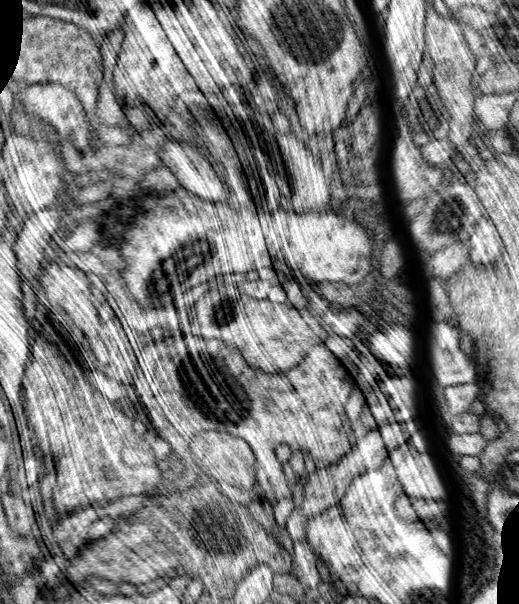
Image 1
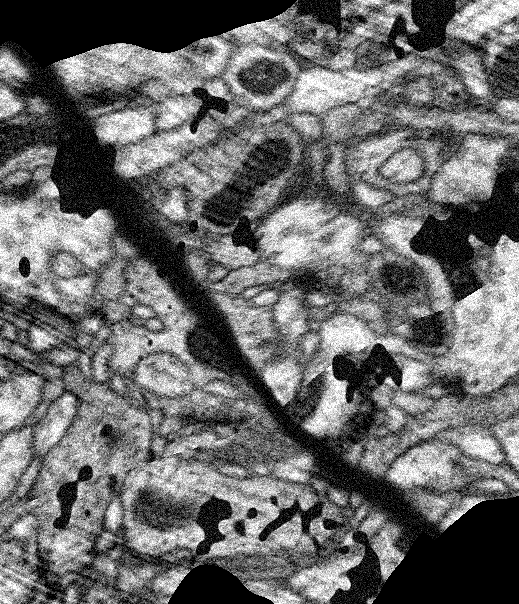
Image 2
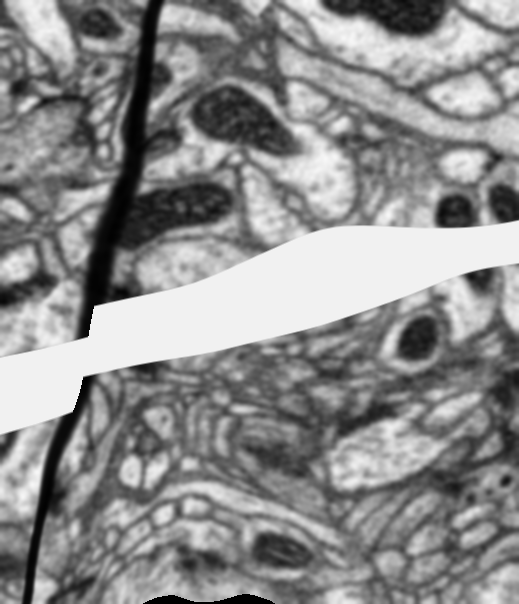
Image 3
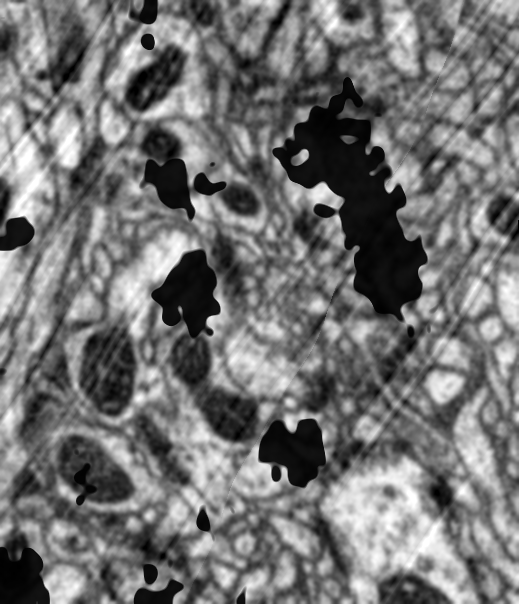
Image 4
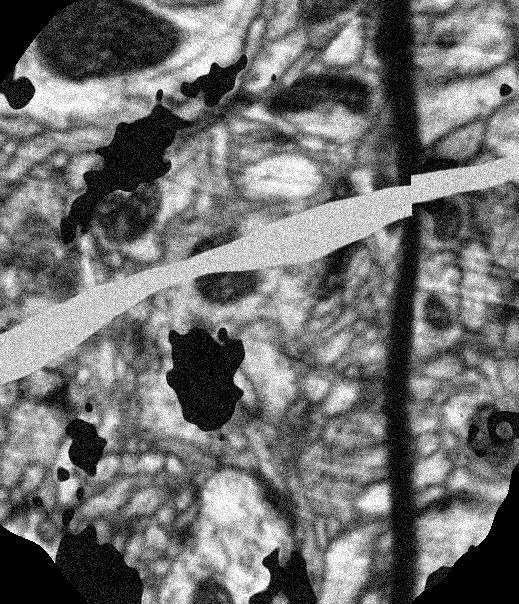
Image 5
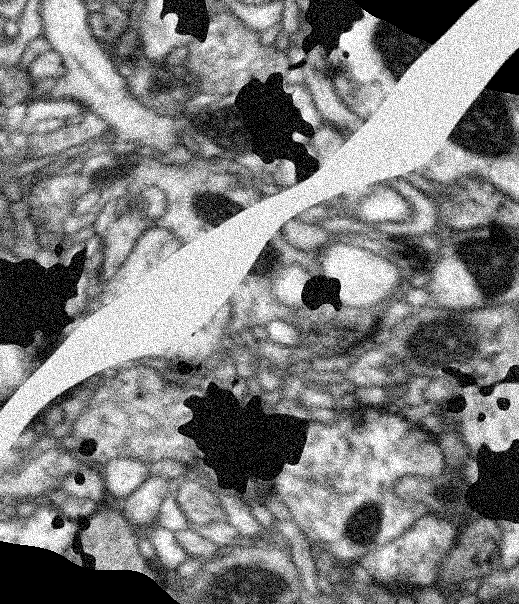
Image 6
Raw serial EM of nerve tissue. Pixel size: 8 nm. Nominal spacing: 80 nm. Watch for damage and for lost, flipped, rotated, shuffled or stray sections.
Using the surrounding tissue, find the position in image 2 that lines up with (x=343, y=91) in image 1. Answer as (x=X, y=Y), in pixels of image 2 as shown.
(x=456, y=162)

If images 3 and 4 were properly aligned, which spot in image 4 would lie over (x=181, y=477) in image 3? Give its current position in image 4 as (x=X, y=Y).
(x=448, y=314)

